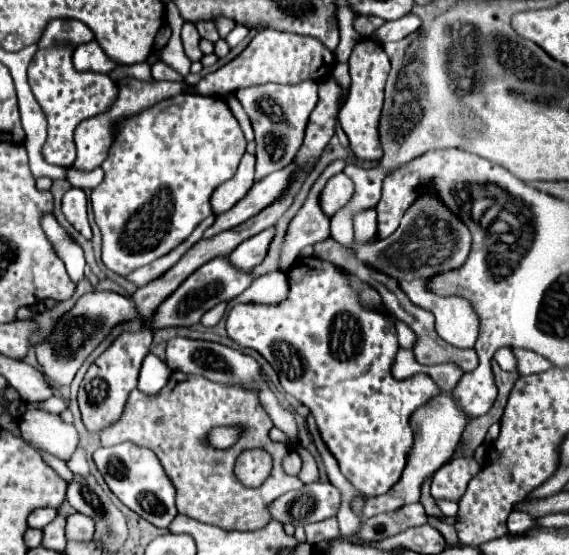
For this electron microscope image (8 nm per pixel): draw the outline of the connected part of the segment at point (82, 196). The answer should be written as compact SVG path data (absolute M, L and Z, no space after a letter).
M78 188L69 189L62 198L62 213L66 219L74 225L76 231L80 231L86 239L92 239L90 223L88 220L88 197L84 190Z

